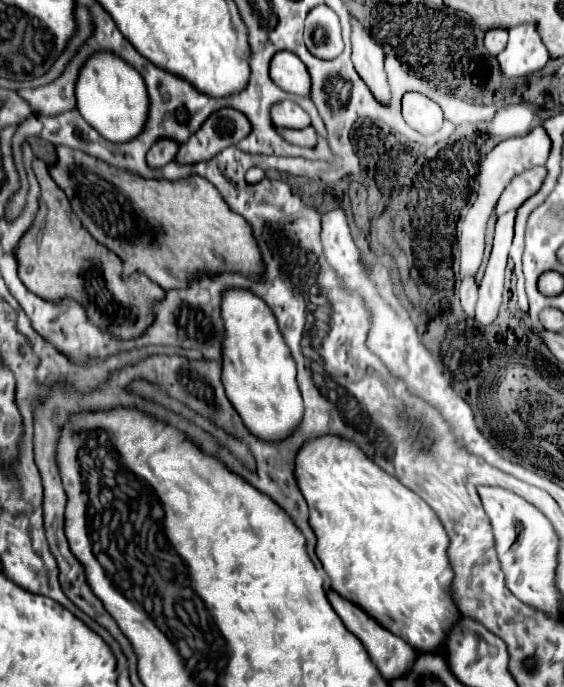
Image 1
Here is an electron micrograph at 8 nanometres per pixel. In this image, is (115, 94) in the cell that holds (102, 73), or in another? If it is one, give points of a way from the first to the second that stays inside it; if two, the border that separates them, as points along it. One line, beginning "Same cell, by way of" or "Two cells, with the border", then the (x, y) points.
Same cell, by way of (109, 84)

